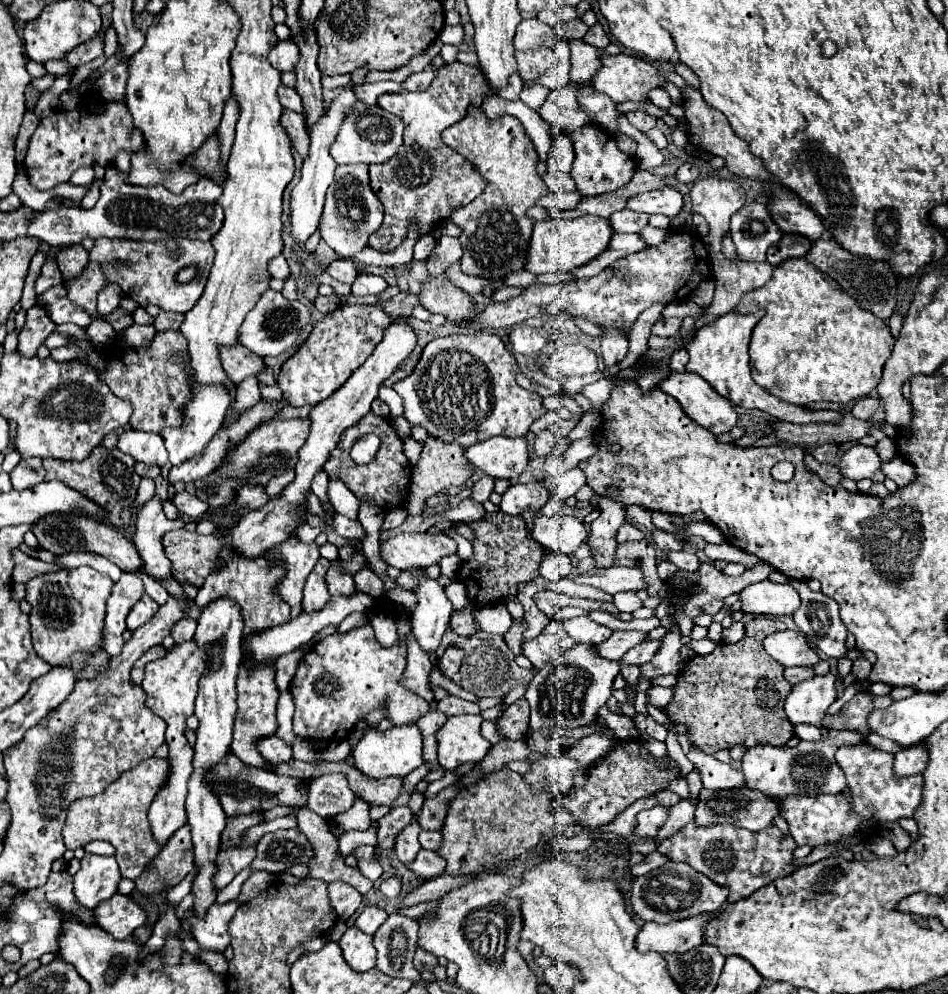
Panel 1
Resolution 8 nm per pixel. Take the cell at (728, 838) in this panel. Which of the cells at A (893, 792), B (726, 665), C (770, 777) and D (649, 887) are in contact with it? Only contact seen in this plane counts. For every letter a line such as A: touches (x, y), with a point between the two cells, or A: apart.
A: touches (793, 839)
B: apart
C: apart
D: touches (703, 875)

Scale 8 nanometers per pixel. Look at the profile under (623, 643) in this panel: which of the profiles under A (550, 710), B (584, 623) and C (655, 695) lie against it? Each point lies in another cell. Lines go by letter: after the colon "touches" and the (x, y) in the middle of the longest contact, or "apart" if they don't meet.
A: touches (605, 657)
B: touches (606, 639)
C: apart

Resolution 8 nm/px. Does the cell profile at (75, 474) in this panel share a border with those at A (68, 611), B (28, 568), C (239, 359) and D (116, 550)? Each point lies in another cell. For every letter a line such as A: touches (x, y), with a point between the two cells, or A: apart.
A: apart
B: apart
C: apart
D: touches (112, 525)

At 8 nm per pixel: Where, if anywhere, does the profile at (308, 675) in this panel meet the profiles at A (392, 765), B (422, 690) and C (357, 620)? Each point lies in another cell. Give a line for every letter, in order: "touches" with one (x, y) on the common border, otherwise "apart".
A: touches (405, 724)
B: touches (403, 672)
C: touches (353, 628)

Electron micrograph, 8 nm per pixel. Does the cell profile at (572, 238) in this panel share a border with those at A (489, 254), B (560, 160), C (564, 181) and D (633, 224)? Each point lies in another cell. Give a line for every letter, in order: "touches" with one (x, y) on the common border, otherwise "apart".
A: touches (528, 245)
B: apart
C: apart
D: touches (611, 226)

